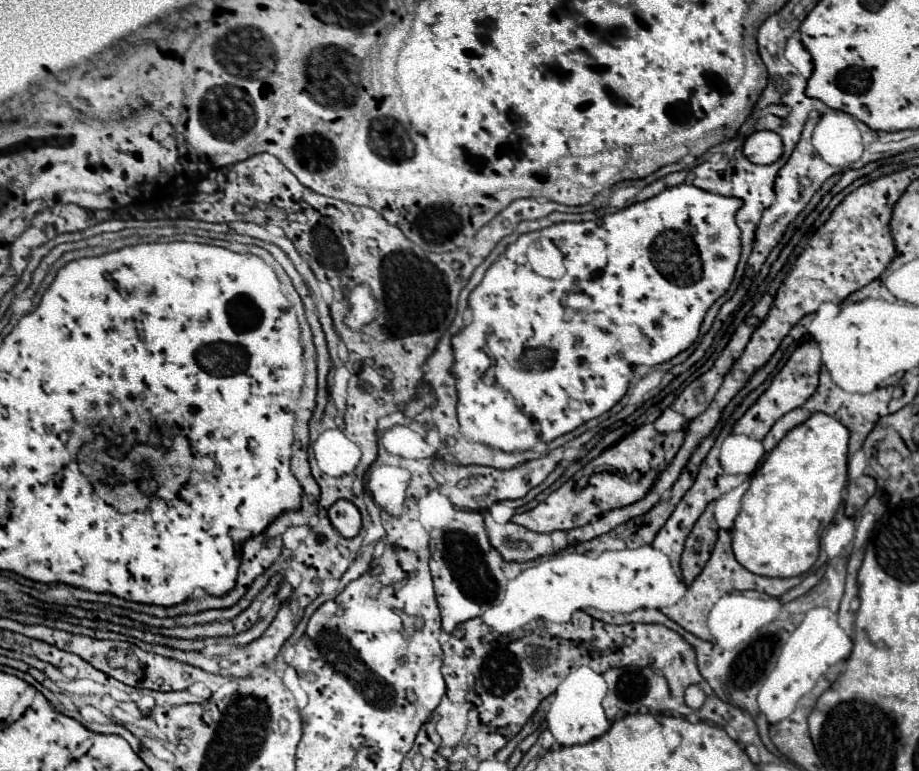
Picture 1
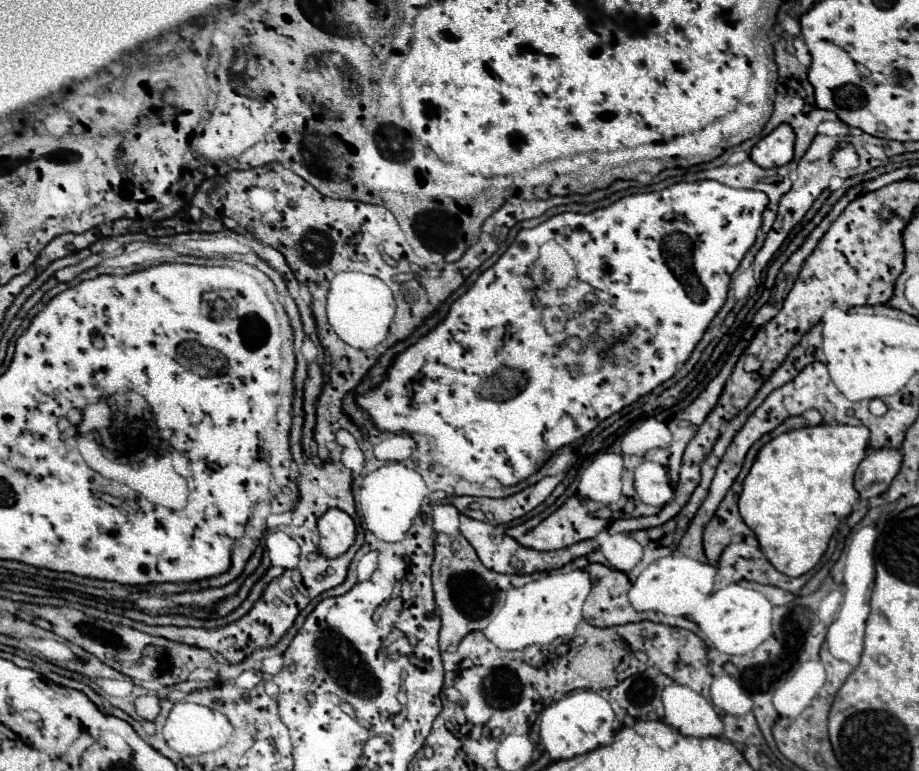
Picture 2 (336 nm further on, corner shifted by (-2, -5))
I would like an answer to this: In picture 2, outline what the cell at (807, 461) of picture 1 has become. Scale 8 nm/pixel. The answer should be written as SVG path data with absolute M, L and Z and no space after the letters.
M817 424L779 434L759 450L743 482L739 512L779 572L795 578L821 560L839 518L847 518L859 502L853 476L867 446L869 430L865 426Z

